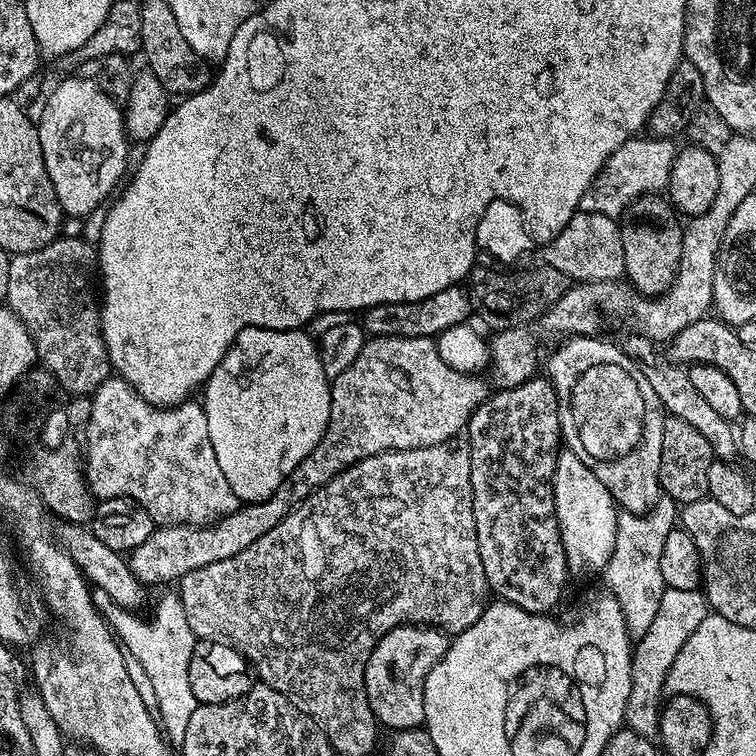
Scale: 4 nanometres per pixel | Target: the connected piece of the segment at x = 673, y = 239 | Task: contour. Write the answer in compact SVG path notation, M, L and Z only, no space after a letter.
M641 198L632 205L630 216L634 219L623 225L622 254L624 255L624 276L641 296L655 298L666 292L676 281L682 262L683 227L678 223L677 213L664 198Z

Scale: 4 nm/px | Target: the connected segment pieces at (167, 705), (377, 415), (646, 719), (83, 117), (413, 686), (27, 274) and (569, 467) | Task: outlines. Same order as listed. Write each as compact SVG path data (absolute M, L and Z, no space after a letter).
M179 595L162 597L145 620L135 611L115 606L108 606L108 609L105 607L102 615L125 653L133 661L136 659L140 663L140 668L152 687L151 699L154 701L154 712L162 725L163 735L173 745L183 744L190 714L194 714L197 706L194 690L190 690L190 658L196 649L198 637L194 630L190 630L190 622L186 618L186 610Z
M373 336L365 339L362 352L358 354L358 358L354 358L354 362L350 362L350 366L346 366L346 370L342 370L342 374L338 374L331 381L332 401L330 402L330 422L326 426L326 430L322 434L318 446L314 446L312 453L302 462L298 462L298 466L294 466L294 470L290 470L290 474L284 479L282 486L278 486L278 490L274 490L274 494L270 494L270 498L241 503L240 507L235 508L229 516L223 516L222 519L214 520L210 524L201 524L199 526L195 524L165 524L163 526L153 527L150 538L146 538L146 542L142 542L142 546L138 546L133 552L127 553L126 559L129 570L144 586L149 586L149 584L168 584L171 580L172 583L178 582L186 574L190 574L190 570L202 570L202 566L210 566L210 562L220 562L222 558L232 558L234 554L238 554L246 546L250 546L258 538L262 538L262 534L269 532L274 526L278 526L278 522L285 520L311 492L316 492L322 486L326 486L335 476L342 474L358 461L376 456L379 452L401 452L402 450L410 450L411 448L425 448L426 446L434 446L435 444L451 441L451 436L456 436L459 432L461 435L467 429L468 419L474 414L474 410L479 404L483 404L490 395L489 389L484 389L484 384L479 380L480 378L479 375L459 372L447 365L442 360L442 355L436 349L436 340L431 336L419 336L418 338L410 338L409 336Z
M673 588L664 590L662 600L658 604L658 611L650 622L649 630L639 637L633 647L630 696L624 711L624 721L629 731L648 739L659 733L660 714L656 702L663 695L665 676L673 665L674 658L678 656L678 651L682 650L682 646L686 644L686 639L690 638L699 623L703 622L709 614L710 609L703 591L674 590Z
M83 78L62 81L49 94L40 120L38 116L46 174L50 174L54 194L58 194L60 211L65 217L90 215L117 191L129 171L130 141L124 130L124 113L121 105L116 105L98 85L96 80Z
M404 624L385 634L366 662L364 685L370 710L388 730L420 728L424 723L424 691L430 670L446 654L450 640L439 628Z
M67 234L61 235L54 242L50 242L50 246L42 246L42 250L34 250L33 252L21 252L19 254L13 255L10 259L10 282L8 283L8 298L6 301L7 307L11 308L14 314L18 314L18 318L22 318L22 322L26 326L26 330L30 334L30 338L32 339L32 341L34 342L34 346L36 347L37 361L39 361L39 363L46 371L48 371L50 374L53 375L54 379L57 382L57 385L59 385L61 389L64 387L66 391L72 392L68 394L91 394L95 392L96 389L99 388L101 384L104 384L106 381L108 381L108 379L110 379L110 377L113 375L112 363L108 361L108 351L106 350L106 346L104 345L104 340L100 336L100 325L98 323L100 318L100 309L98 307L98 296L97 296L97 293L96 293L96 296L94 293L92 293L92 272L94 276L94 269L97 267L97 264L98 264L97 249L93 247L93 245L91 248L91 246L88 245L86 241L79 240L79 238L76 236L67 236Z
M560 450L556 453L556 469L552 475L552 493L556 499L556 517L560 523L560 537L566 554L569 573L580 576L592 576L603 573L604 567L610 562L610 554L614 554L614 534L616 533L616 518L618 505L612 499L610 490L594 478L590 466L578 458L570 450Z

